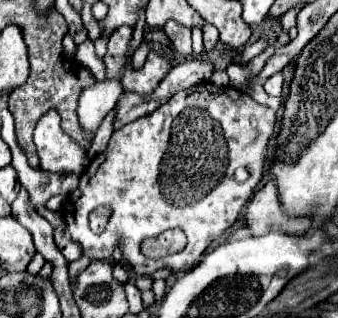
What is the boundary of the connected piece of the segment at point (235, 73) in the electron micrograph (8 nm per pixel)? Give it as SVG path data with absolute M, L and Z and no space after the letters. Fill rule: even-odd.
M228 65L228 69L226 69L226 73L228 73L228 77L230 77L230 83L232 83L232 87L236 87L236 89L242 89L242 85L246 83L246 77L248 77L248 71L246 71L246 67L238 67L238 65Z

